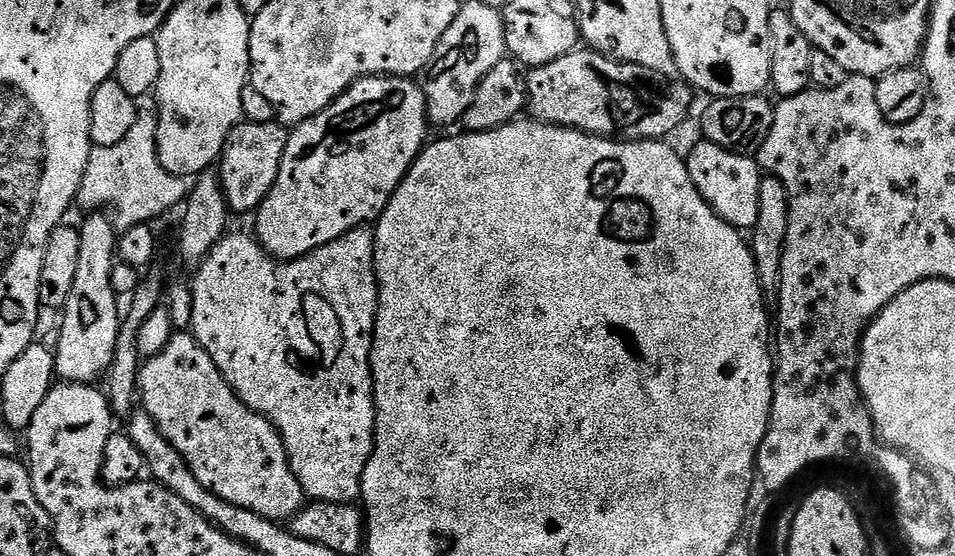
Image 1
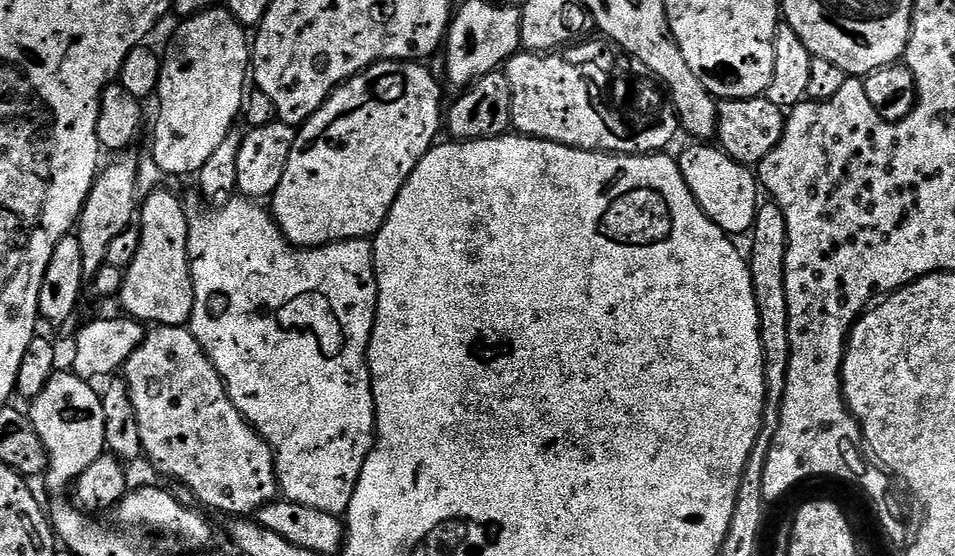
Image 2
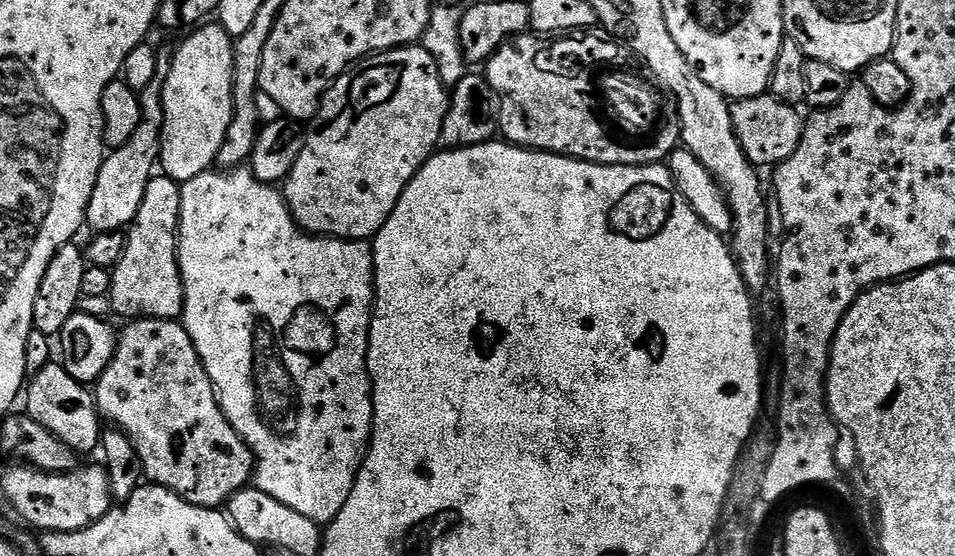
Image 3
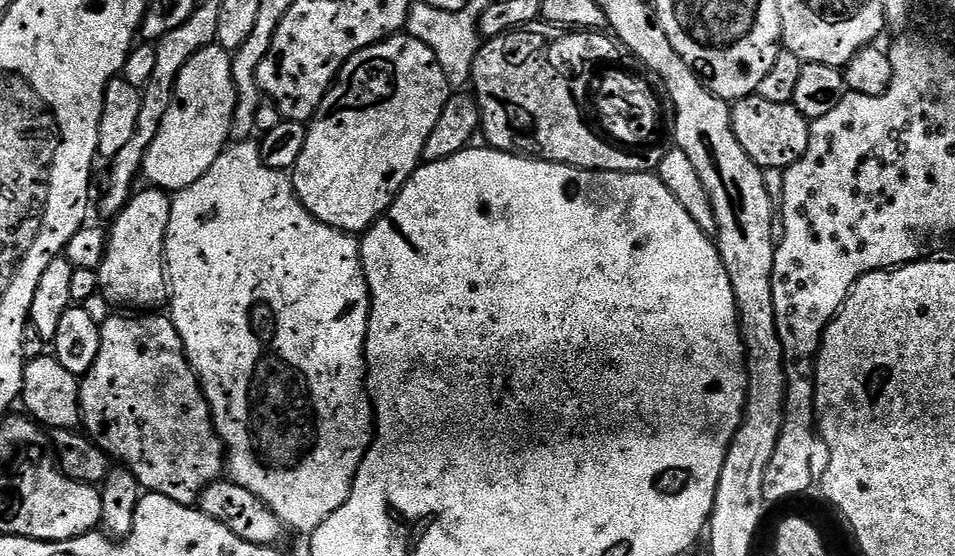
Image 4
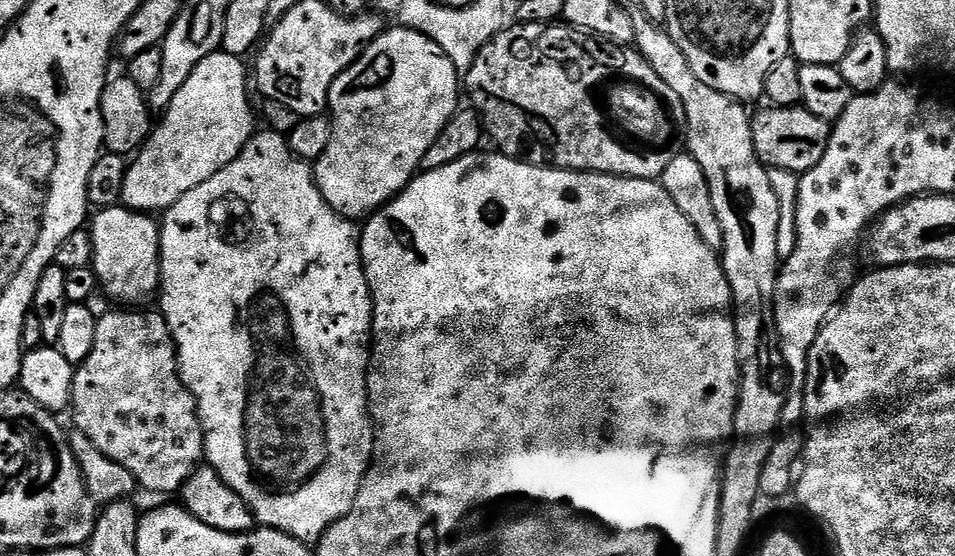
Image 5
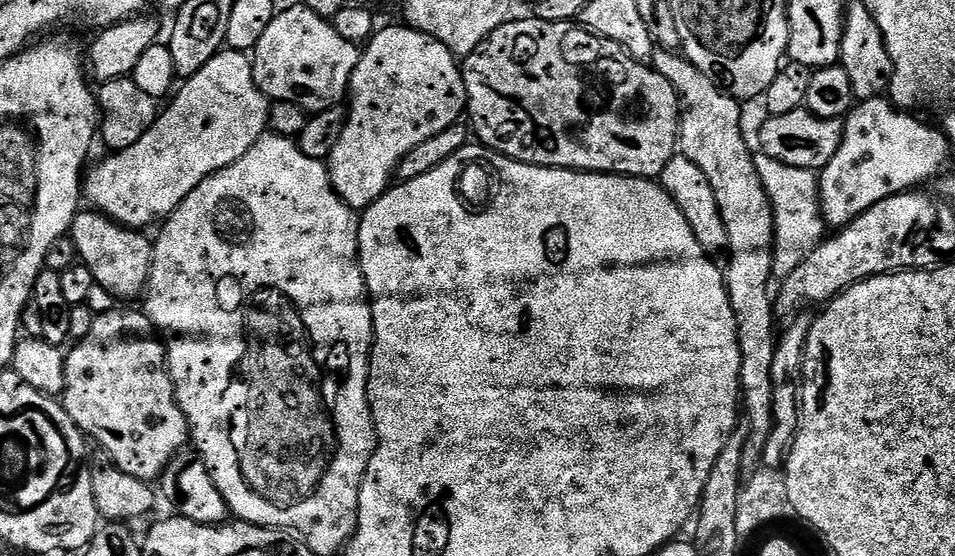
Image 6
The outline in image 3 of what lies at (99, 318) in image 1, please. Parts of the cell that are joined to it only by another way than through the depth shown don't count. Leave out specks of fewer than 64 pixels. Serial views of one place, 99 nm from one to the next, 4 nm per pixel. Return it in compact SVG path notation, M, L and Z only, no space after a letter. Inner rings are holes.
M161 54L158 58L158 74L146 90L139 92L142 118L130 142L121 148L113 148L105 155L104 164L98 170L94 190L88 203L87 227L93 233L119 232L127 229L138 214L138 206L146 195L147 184L151 182L158 168L160 158L160 135L164 125L164 79L170 74L172 57Z

